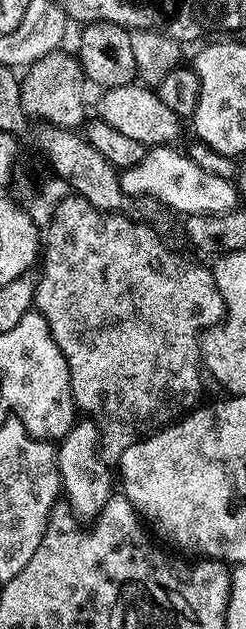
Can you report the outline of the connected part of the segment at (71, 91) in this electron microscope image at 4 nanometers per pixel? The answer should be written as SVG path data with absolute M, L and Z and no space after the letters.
M61 49L45 54L25 67L20 78L22 97L20 99L20 110L32 117L38 118L39 123L65 128L78 128L83 125L82 117L86 114L86 98L82 95L82 82L84 75L82 66L78 63L73 53L62 54Z

